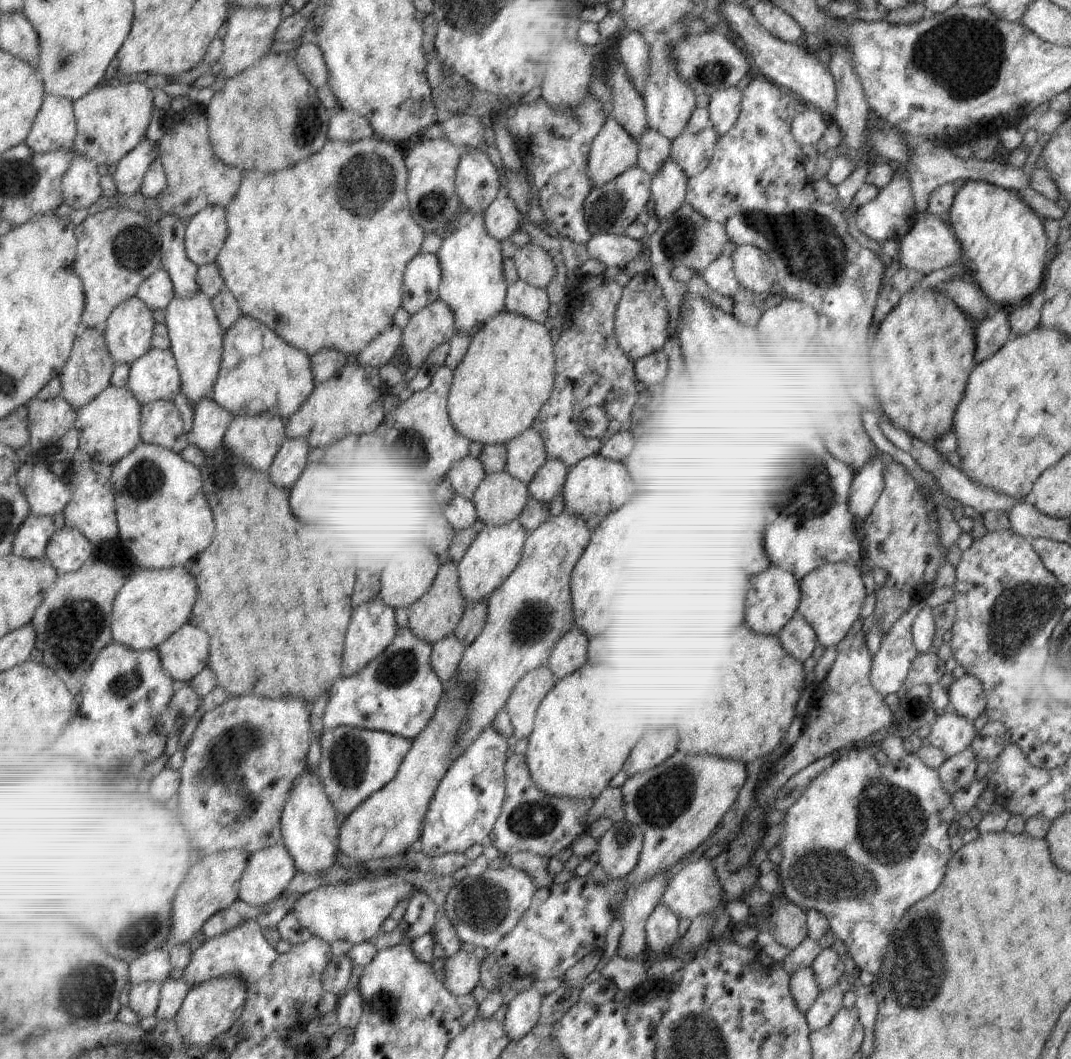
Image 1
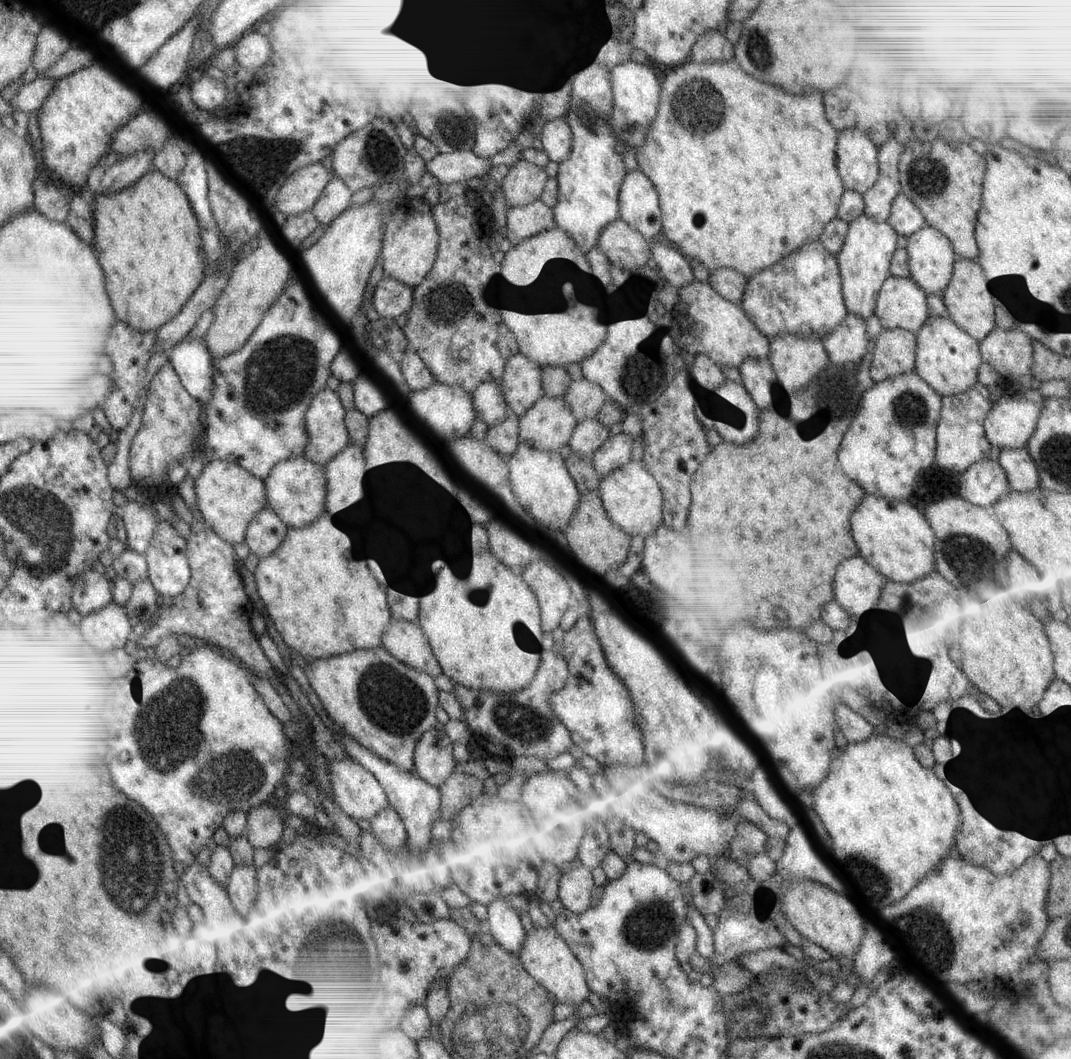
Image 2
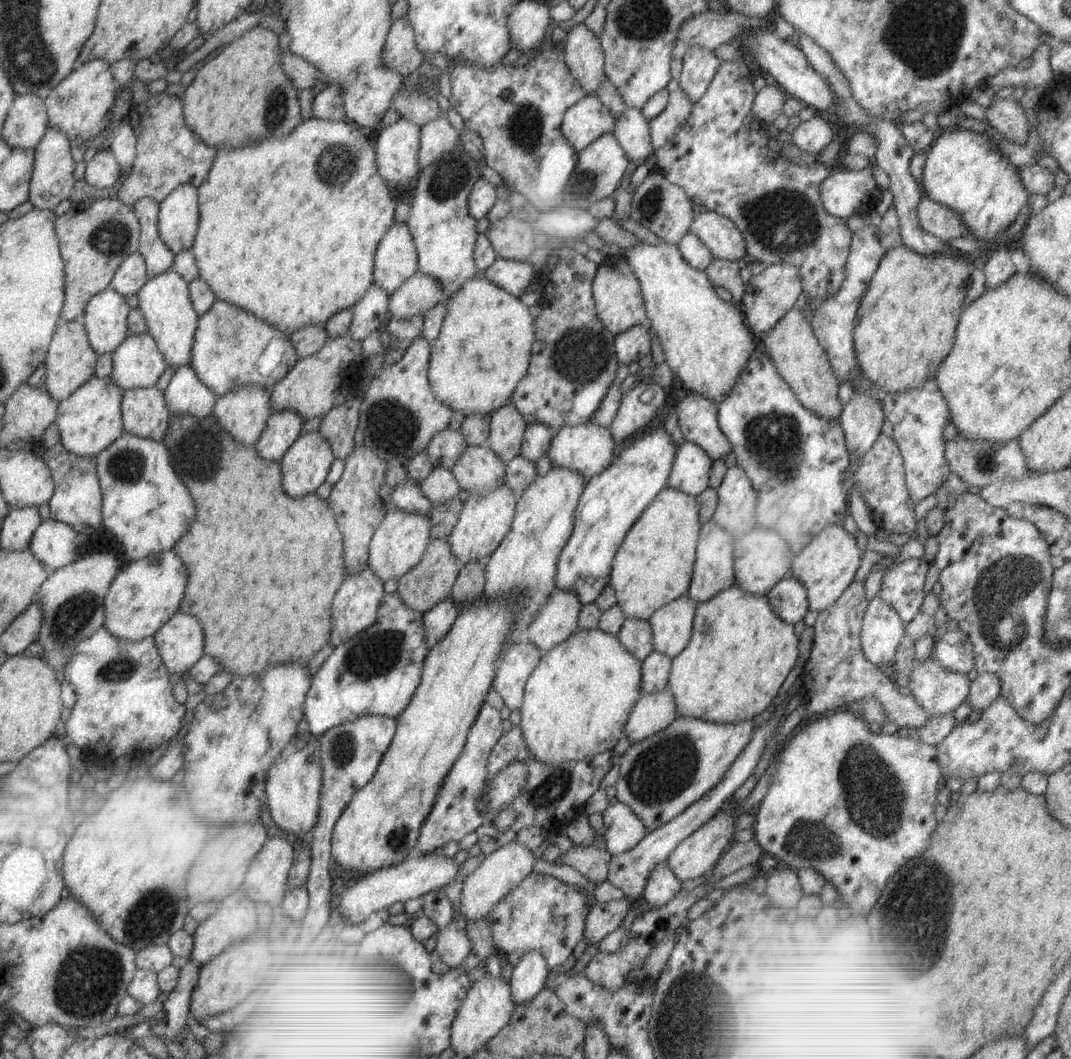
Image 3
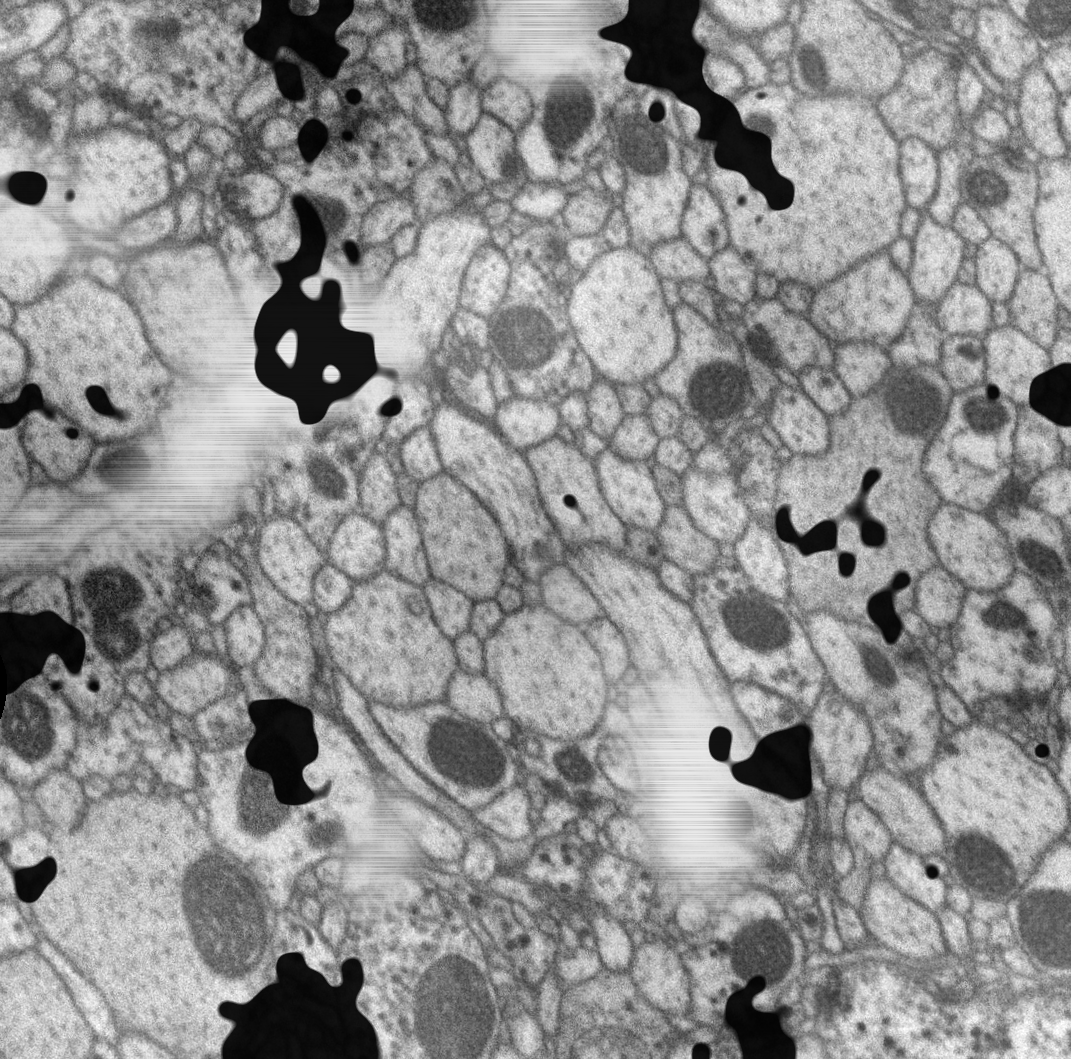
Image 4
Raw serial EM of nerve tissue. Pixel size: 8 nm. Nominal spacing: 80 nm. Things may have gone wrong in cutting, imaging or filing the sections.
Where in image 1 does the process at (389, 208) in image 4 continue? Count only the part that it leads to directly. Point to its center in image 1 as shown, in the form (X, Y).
(754, 272)

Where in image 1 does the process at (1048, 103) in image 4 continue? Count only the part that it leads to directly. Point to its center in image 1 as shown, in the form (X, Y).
(82, 186)

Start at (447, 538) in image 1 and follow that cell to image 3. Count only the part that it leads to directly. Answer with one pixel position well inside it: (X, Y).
(407, 498)

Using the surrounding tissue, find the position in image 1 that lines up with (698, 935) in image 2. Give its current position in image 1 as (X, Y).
(337, 1012)

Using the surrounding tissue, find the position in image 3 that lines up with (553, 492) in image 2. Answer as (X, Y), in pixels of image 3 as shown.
(471, 540)

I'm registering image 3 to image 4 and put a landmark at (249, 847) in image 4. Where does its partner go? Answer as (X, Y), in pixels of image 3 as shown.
(887, 847)

